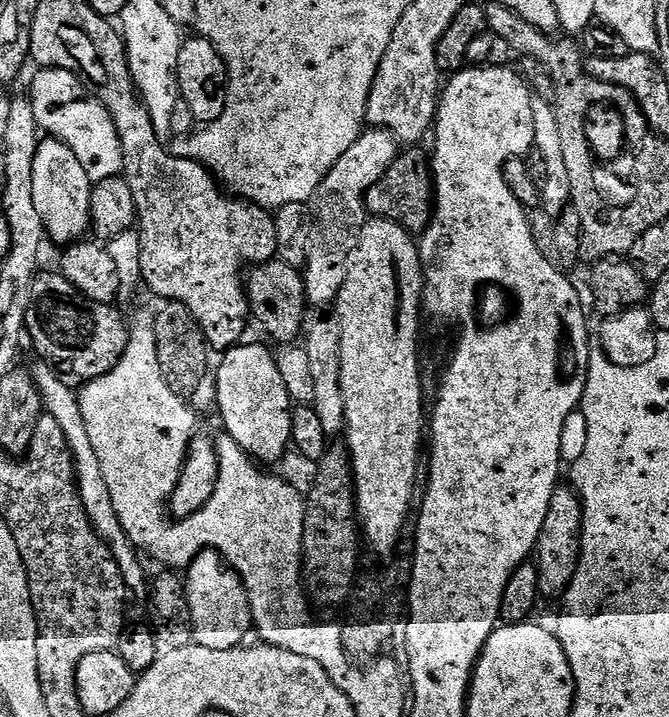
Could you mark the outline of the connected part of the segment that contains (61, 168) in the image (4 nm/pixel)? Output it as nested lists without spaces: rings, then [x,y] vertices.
[[[44,138],[37,143],[32,186],[34,210],[38,210],[38,218],[42,218],[47,239],[59,246],[77,243],[83,237],[80,235],[89,231],[92,221],[90,202],[94,181],[86,174],[82,162],[78,162],[74,150],[70,150],[63,140]]]

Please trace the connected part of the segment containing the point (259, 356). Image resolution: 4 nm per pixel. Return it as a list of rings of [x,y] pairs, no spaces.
[[[241,343],[223,353],[220,365],[215,365],[216,397],[219,408],[219,423],[223,431],[238,442],[243,452],[264,466],[272,466],[284,456],[284,451],[293,443],[292,413],[294,403],[288,396],[286,385],[276,365],[273,349],[260,344]]]

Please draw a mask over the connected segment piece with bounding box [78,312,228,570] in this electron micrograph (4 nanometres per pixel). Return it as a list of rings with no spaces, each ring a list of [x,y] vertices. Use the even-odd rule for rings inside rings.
[[[140,312],[136,321],[131,321],[128,329],[128,345],[120,361],[106,374],[96,380],[87,381],[79,389],[80,406],[90,443],[102,466],[102,475],[110,490],[110,499],[114,504],[114,513],[118,516],[122,530],[130,542],[145,557],[164,564],[168,570],[187,569],[192,560],[204,549],[212,549],[223,557],[228,548],[220,544],[224,536],[216,536],[220,528],[216,528],[216,512],[208,512],[208,504],[202,506],[194,514],[183,518],[164,520],[166,505],[176,489],[180,473],[184,471],[184,459],[188,456],[188,443],[197,435],[197,409],[192,409],[187,399],[174,394],[162,376],[158,364],[158,347],[155,342],[156,317],[152,312]]]

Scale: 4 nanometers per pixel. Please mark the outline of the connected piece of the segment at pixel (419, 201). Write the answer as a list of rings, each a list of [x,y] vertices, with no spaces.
[[[416,146],[409,147],[397,155],[396,161],[370,186],[365,194],[365,206],[373,217],[389,220],[400,224],[407,232],[423,234],[432,221],[434,211],[434,185],[432,183],[432,169],[427,155],[420,153]]]

